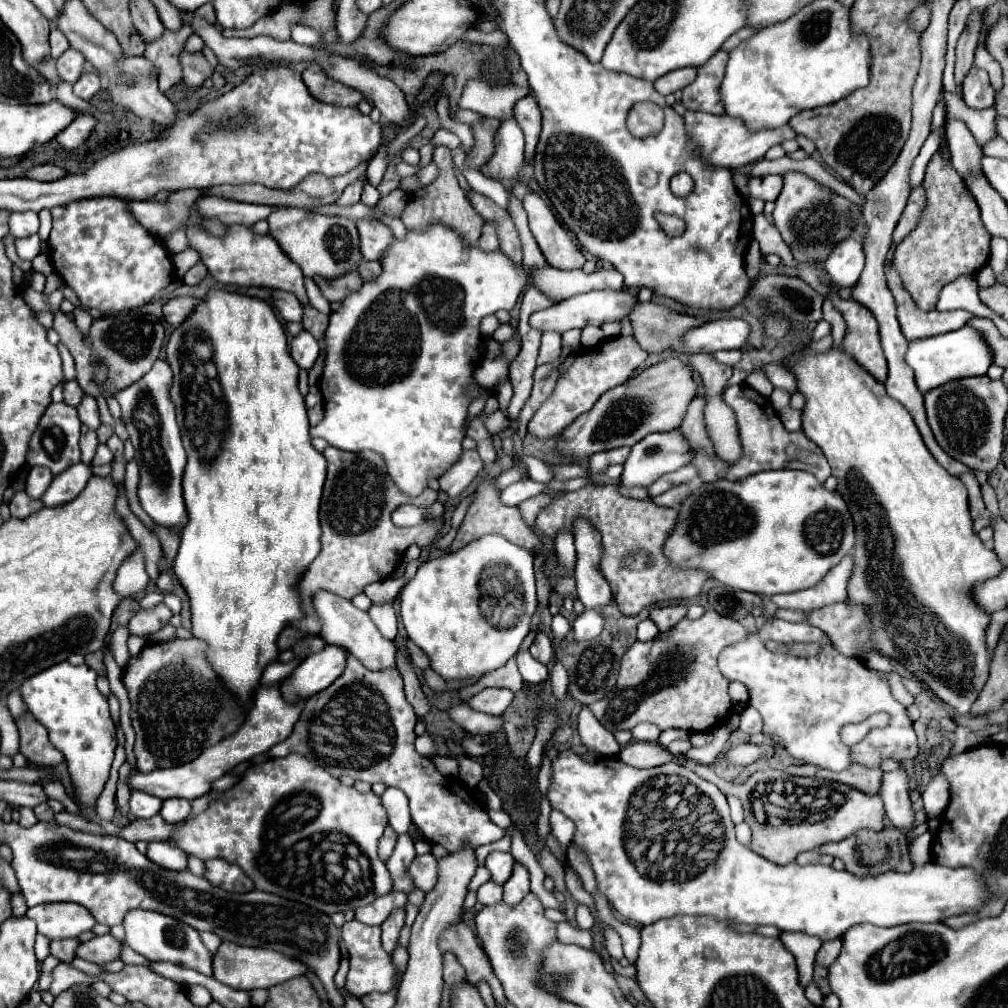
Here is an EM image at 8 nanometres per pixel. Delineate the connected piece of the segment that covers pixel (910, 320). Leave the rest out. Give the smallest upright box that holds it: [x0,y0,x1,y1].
[886,260,974,340]

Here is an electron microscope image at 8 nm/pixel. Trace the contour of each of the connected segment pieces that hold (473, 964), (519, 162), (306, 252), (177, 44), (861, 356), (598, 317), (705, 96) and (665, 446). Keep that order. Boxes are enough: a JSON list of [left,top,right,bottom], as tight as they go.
[[438,922,504,1006],[482,120,525,180],[268,206,362,278],[146,22,194,94],[826,292,886,382],[530,290,638,332],[682,50,728,114],[620,430,694,488]]

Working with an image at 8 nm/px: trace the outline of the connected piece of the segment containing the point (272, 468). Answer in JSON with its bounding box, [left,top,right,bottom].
[166,292,326,700]

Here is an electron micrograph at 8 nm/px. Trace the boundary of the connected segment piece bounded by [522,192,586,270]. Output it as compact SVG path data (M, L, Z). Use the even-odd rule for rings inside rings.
M534 192L526 194L522 204L528 212L532 236L536 238L538 246L542 248L548 264L552 264L558 270L582 268L586 262L584 254L580 252L578 244L568 234L568 230L564 230L562 224L558 224L556 216L548 208L548 204Z

